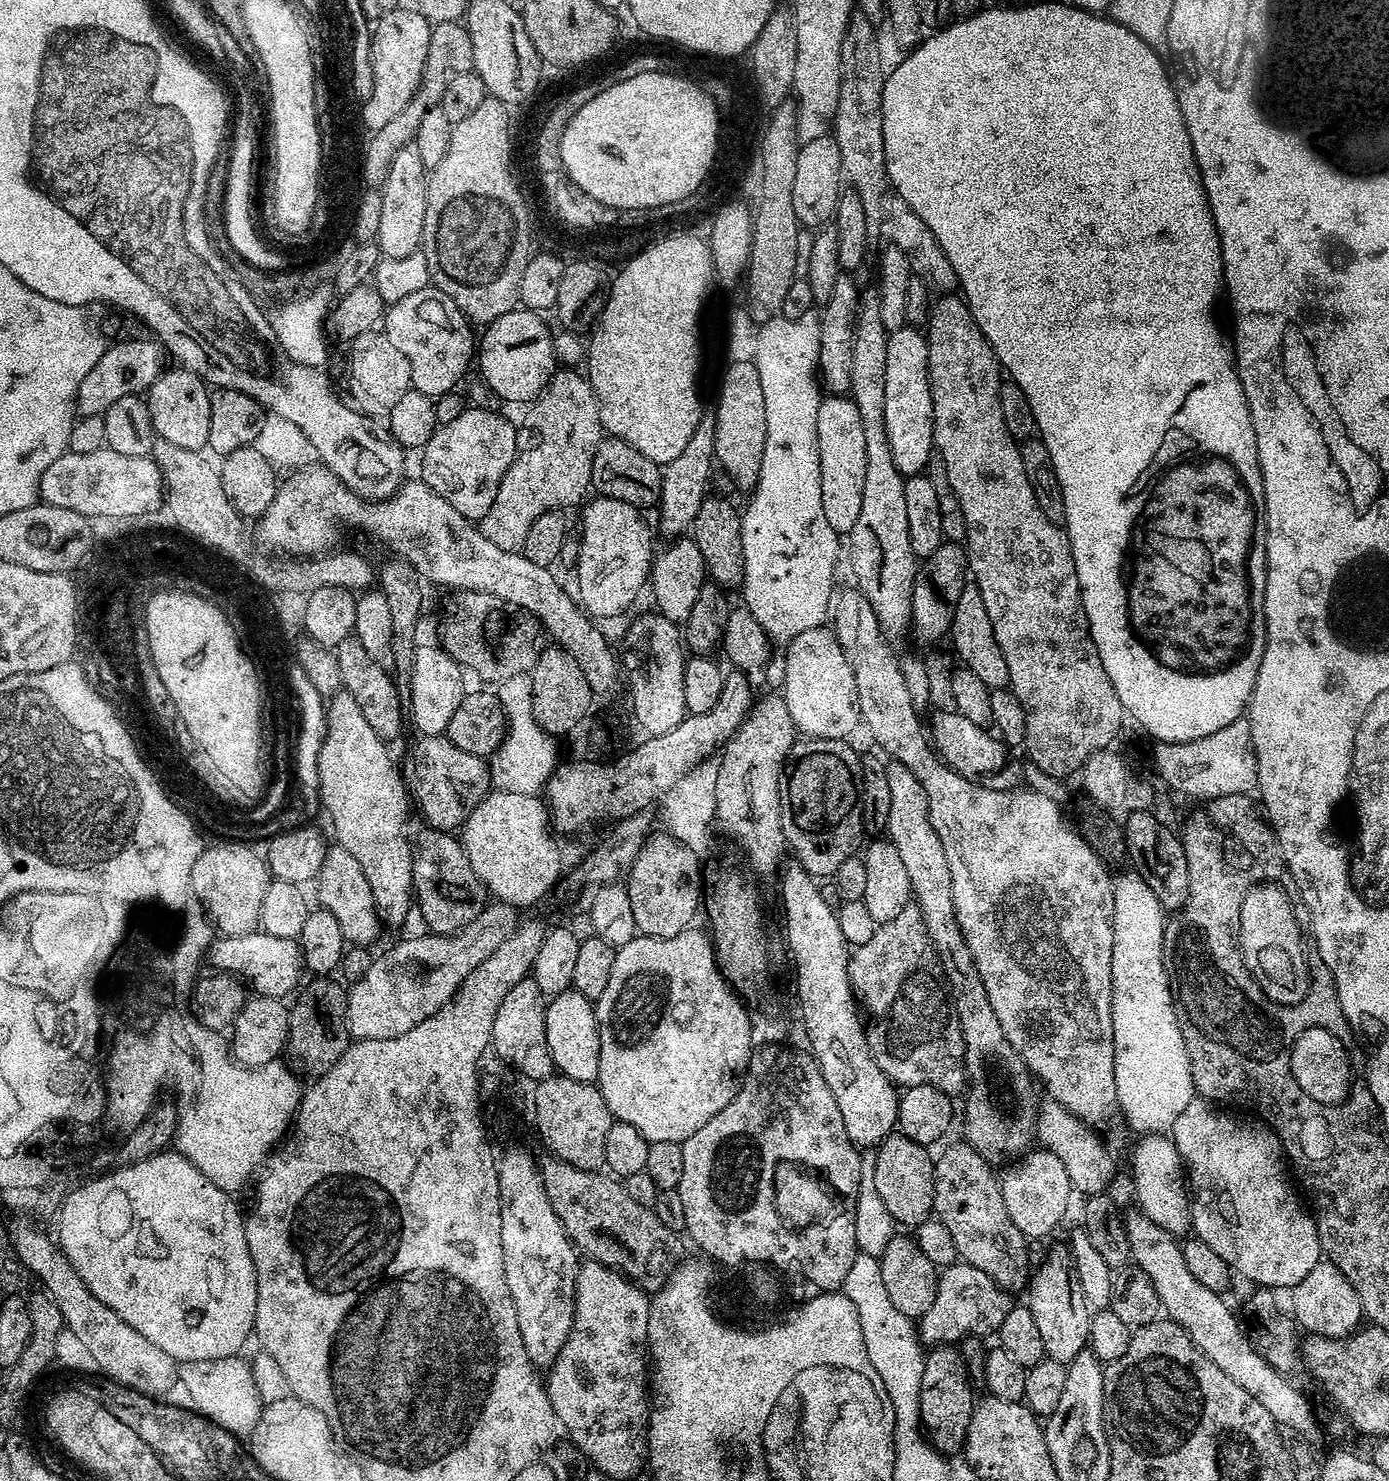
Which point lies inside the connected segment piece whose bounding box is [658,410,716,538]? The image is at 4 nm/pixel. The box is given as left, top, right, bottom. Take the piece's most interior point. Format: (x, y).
(686, 482)

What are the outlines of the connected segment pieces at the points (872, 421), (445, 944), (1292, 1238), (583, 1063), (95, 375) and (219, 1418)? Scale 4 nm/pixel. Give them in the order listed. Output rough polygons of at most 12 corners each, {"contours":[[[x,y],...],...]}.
{"contours":[[[879,287],[856,319],[850,399],[866,486],[846,536],[852,572],[897,642],[912,628],[918,557],[906,477],[886,438]],[[493,903],[449,936],[412,936],[347,989],[353,1041],[426,1022],[510,934]],[[1194,1098],[1170,1130],[1191,1231],[1290,1290],[1322,1259],[1284,1149]],[[575,990],[551,997],[552,1067],[596,1084],[596,1006]],[[155,339],[105,347],[76,411],[99,416],[118,398],[147,393],[166,370]],[[243,1355],[186,1362],[179,1383],[205,1418],[244,1438],[262,1401]]]}

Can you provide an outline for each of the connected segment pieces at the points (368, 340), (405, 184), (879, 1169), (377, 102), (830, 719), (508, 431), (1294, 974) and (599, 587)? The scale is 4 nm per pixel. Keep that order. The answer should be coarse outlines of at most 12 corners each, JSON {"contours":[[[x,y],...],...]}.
{"contours":[[[378,328],[350,348],[353,403],[387,417],[411,391],[410,362]],[[415,142],[394,156],[375,243],[414,254],[426,226],[428,167]],[[893,1134],[874,1186],[897,1225],[934,1212],[934,1156]],[[415,7],[377,19],[368,124],[414,98],[432,24]],[[831,627],[782,656],[797,733],[844,740],[861,723],[854,670]],[[465,407],[422,449],[422,479],[479,521],[516,461],[516,428]],[[1261,882],[1240,907],[1247,968],[1276,1004],[1311,984],[1304,932],[1281,885]],[[583,505],[574,565],[589,616],[622,615],[654,559],[645,513]]]}

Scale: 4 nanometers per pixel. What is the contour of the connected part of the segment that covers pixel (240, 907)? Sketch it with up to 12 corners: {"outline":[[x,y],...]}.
{"outline":[[231,838],[191,886],[220,936],[260,928],[267,859]]}

